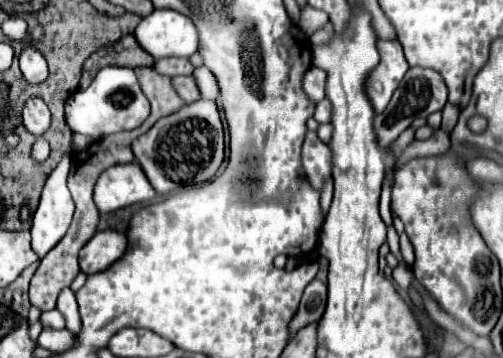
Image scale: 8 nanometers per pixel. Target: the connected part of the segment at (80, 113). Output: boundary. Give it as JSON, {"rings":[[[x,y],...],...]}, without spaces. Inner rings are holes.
{"rings":[[[107,66],[101,68],[87,90],[77,90],[65,104],[67,126],[91,140],[103,140],[115,132],[135,130],[149,116],[149,100],[143,96],[135,70]]]}

